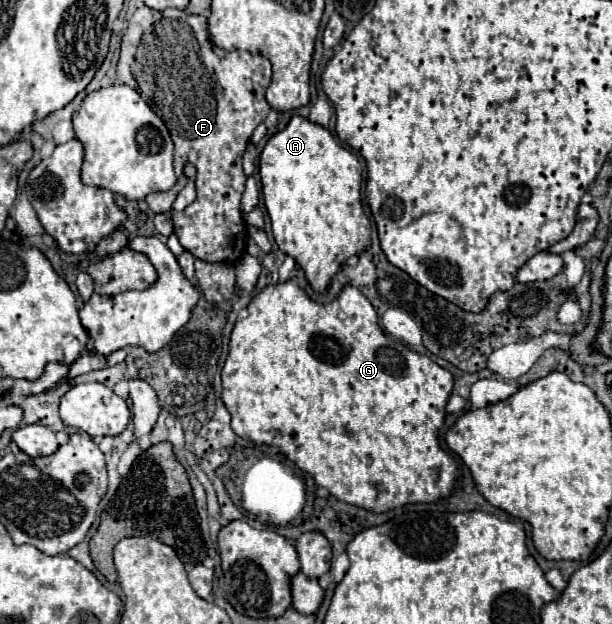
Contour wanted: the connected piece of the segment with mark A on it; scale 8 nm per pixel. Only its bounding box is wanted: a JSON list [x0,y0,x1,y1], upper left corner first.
[259,115,369,291]

